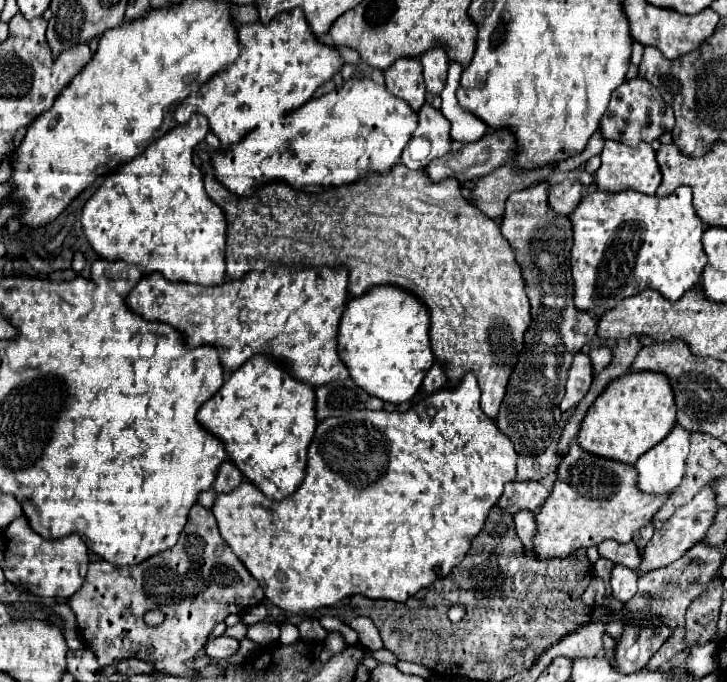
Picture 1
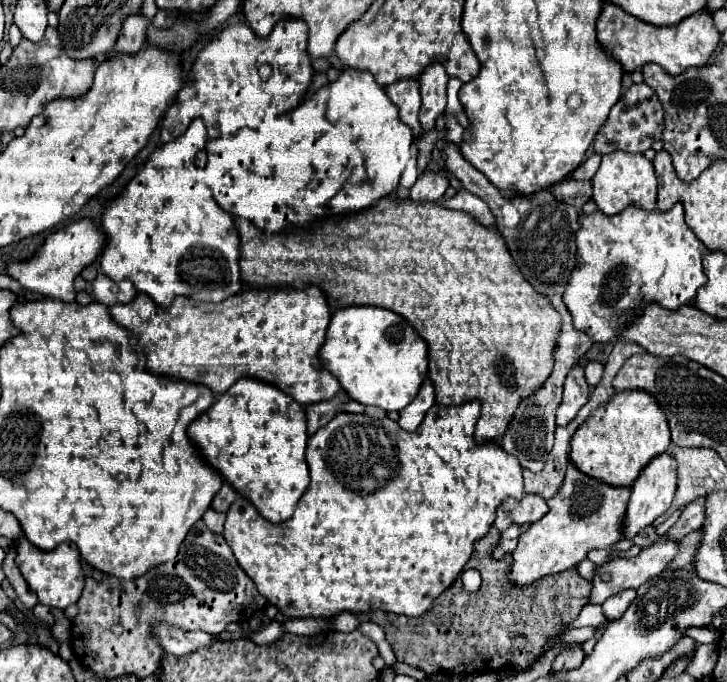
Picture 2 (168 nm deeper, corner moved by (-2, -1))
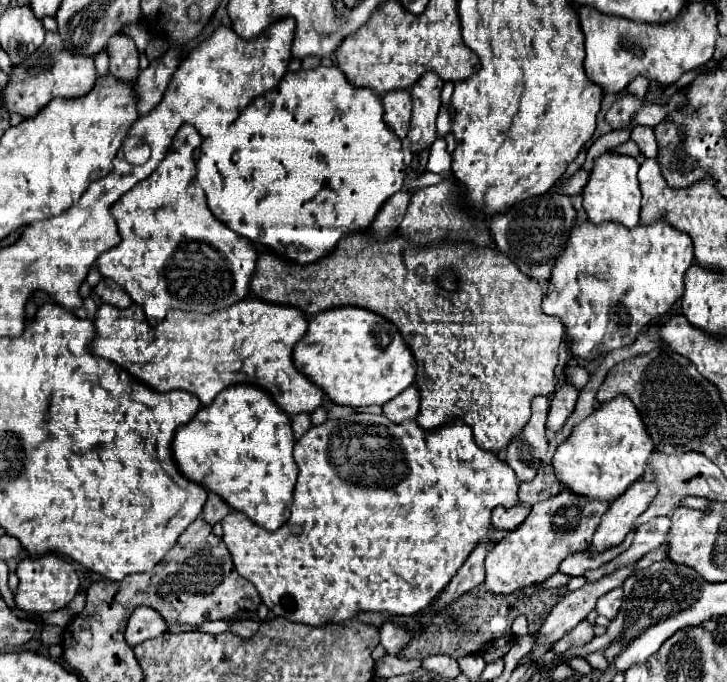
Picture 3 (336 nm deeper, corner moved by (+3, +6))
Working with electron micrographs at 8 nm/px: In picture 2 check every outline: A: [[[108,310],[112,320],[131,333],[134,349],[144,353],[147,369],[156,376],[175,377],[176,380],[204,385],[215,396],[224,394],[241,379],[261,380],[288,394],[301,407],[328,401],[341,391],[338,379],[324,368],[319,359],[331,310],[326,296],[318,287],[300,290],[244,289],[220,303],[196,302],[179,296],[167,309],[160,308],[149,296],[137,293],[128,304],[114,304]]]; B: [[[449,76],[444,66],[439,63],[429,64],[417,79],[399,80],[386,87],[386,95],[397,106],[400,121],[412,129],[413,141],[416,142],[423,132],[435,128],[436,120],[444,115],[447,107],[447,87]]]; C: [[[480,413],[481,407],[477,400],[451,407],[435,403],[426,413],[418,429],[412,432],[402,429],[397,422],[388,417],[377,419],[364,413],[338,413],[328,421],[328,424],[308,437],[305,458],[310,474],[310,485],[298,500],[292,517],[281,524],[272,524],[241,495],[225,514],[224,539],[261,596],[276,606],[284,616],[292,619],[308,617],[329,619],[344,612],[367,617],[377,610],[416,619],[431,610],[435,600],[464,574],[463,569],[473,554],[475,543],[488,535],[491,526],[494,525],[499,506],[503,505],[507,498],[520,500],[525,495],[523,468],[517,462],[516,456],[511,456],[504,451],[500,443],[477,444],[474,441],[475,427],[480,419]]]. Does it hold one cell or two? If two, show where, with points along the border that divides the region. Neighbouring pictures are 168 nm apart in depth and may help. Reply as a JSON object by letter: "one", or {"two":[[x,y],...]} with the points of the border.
{"A":"one","B":{"two":[[417,79],[420,95],[418,122],[423,131]]},"C":"one"}

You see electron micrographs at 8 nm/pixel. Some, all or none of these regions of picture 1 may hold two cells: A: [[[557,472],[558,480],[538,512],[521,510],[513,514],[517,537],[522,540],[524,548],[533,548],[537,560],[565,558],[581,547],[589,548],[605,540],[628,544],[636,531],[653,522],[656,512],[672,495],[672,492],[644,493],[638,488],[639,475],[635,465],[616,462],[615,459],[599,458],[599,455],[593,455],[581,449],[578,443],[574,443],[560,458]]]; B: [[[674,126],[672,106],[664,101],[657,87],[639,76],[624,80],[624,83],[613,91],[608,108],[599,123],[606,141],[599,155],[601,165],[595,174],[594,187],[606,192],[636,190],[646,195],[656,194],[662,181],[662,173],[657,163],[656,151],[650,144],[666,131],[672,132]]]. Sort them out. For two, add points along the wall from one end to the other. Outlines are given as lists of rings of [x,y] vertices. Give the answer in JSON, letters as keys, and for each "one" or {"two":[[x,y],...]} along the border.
{"A":{"two":[[536,513],[537,530],[534,533],[532,546]]},"B":{"two":[[606,140],[611,138],[630,146],[636,145],[640,141],[650,143]]}}

